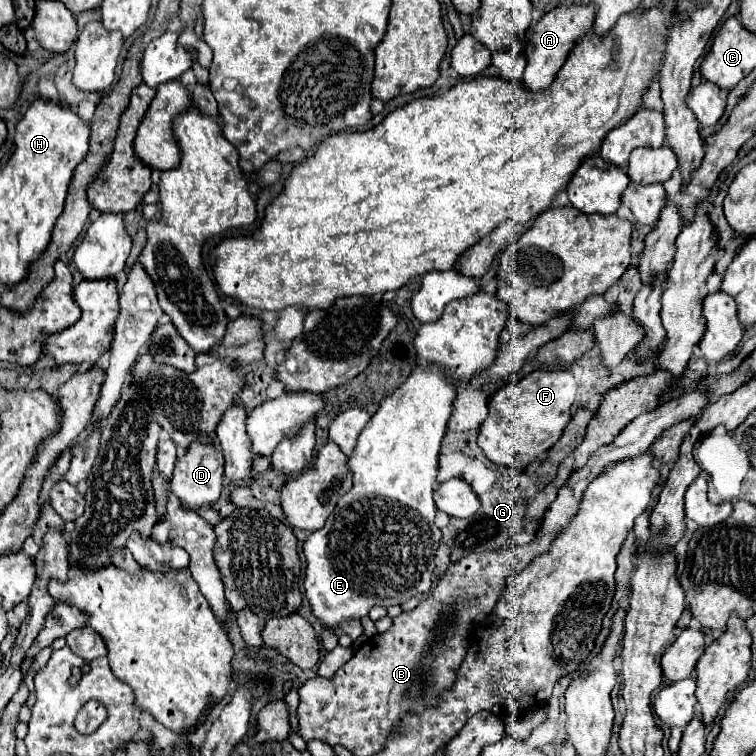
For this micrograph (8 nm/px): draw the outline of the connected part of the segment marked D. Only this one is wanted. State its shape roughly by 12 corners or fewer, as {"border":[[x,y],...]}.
{"border":[[196,442],[170,480],[184,510],[218,502],[224,456]]}

